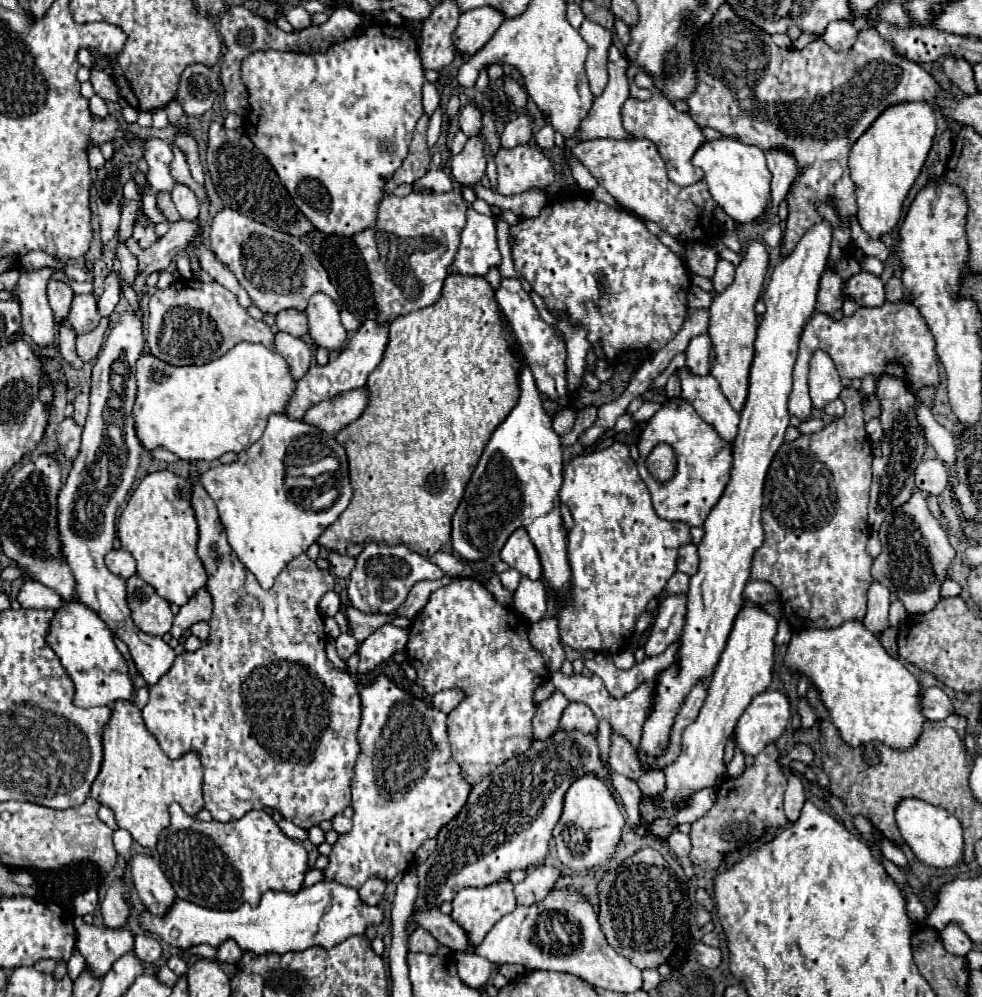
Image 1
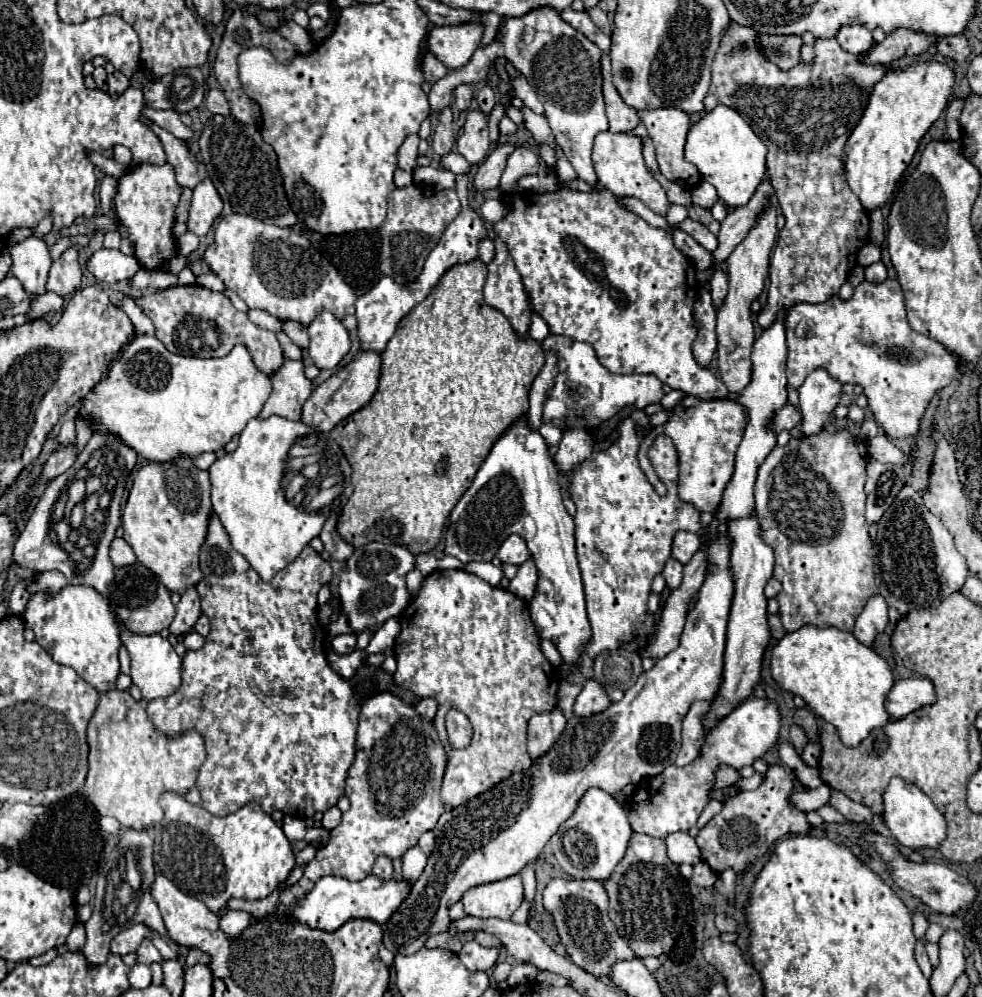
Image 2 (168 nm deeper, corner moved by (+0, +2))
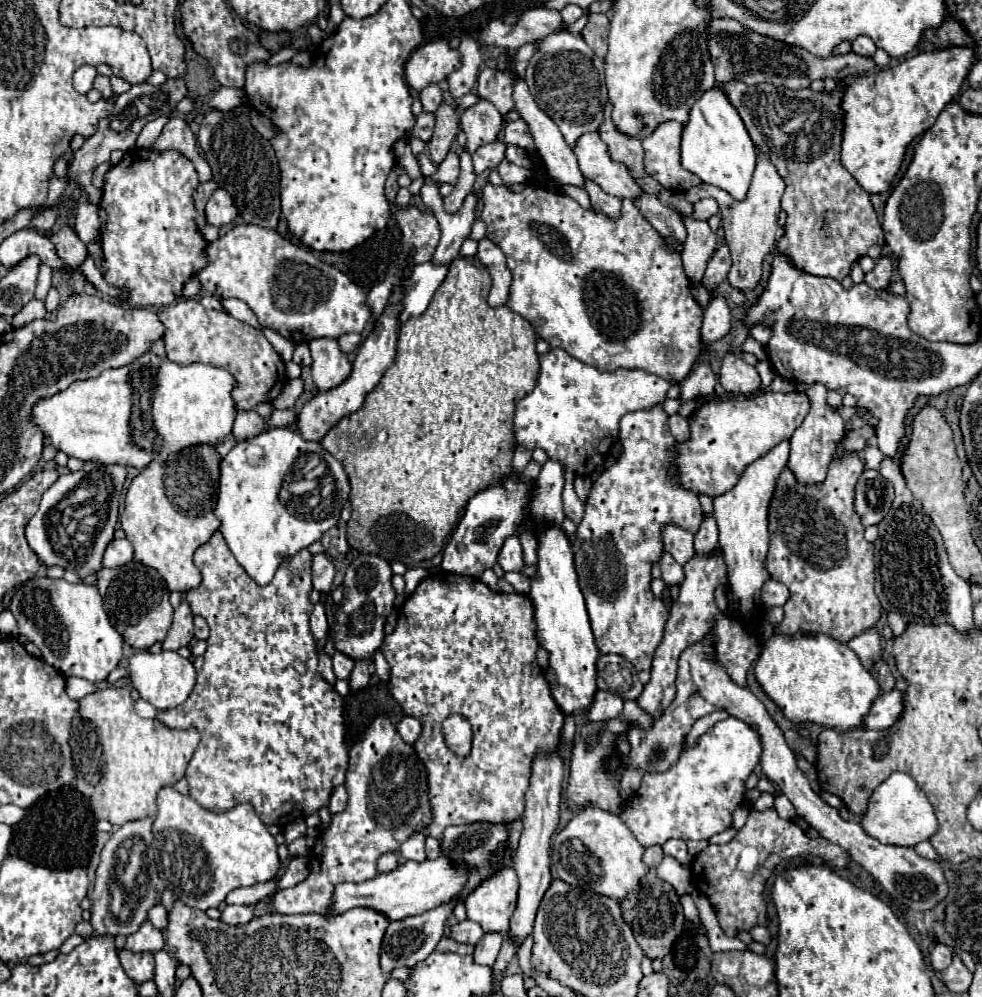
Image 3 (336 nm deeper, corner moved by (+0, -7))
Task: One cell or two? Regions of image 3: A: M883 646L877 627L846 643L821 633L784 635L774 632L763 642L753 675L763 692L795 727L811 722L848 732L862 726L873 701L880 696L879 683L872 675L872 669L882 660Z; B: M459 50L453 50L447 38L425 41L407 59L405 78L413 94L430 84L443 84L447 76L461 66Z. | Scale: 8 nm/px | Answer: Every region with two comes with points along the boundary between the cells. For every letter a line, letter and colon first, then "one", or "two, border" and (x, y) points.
A: two, border (846, 643), (860, 663), (871, 671)
B: one

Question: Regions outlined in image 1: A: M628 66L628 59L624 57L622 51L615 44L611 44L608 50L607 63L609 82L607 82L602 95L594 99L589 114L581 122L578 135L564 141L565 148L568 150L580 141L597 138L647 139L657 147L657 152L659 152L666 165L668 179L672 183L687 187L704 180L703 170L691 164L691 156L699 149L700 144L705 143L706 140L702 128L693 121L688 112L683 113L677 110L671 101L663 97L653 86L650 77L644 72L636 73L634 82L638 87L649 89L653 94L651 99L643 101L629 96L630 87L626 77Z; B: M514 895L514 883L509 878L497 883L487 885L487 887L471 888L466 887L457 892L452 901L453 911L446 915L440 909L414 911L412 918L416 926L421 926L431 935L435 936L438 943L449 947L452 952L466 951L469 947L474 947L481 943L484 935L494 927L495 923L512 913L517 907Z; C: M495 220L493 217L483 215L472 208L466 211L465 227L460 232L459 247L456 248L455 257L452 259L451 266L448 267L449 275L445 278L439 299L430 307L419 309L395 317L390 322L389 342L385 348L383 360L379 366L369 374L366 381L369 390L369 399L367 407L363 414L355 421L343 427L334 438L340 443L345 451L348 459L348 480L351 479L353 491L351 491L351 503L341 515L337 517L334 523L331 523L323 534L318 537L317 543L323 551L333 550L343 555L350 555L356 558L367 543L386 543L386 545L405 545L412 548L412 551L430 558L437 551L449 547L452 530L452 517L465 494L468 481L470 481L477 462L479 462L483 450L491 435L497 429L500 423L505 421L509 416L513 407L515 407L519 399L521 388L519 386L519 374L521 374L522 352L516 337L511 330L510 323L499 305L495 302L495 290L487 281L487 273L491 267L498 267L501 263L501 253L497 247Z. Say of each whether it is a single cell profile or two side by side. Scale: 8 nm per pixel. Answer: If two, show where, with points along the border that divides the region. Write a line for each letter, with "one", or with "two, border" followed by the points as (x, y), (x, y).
A: two, border (629, 96), (620, 109), (620, 116), (622, 126), (632, 137)
B: two, border (449, 916), (469, 936), (470, 946)
C: two, border (450, 274), (461, 272), (463, 274), (476, 274), (485, 277)

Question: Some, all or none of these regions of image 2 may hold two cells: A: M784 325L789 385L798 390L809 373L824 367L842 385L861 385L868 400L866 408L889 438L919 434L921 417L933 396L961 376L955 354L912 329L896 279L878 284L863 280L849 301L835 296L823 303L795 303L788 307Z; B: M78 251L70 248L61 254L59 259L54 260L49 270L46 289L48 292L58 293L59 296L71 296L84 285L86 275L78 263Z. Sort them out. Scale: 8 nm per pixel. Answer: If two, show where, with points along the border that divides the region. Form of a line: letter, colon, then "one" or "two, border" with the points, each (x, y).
A: one
B: one

